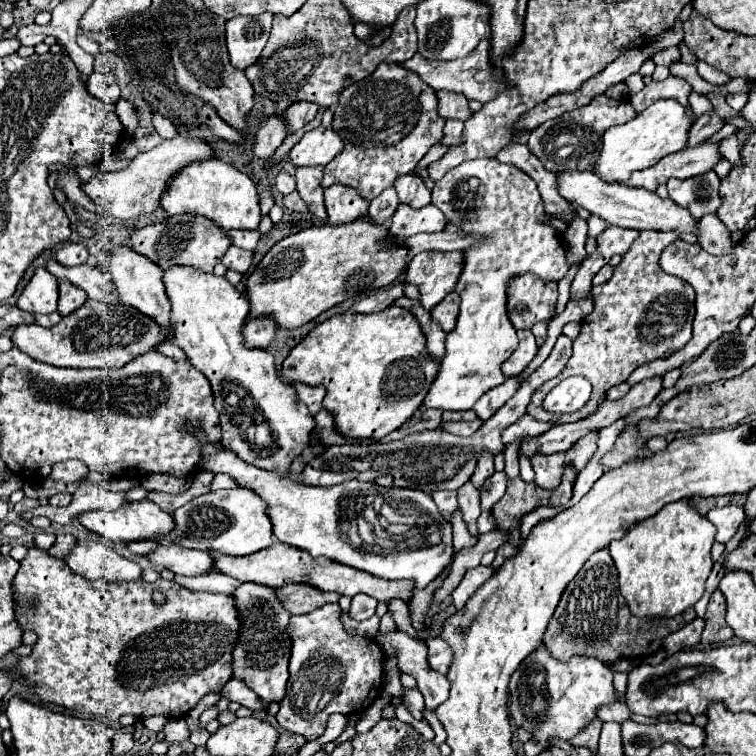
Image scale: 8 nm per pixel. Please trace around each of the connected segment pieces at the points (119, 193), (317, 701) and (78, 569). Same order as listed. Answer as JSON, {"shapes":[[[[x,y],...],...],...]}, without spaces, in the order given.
{"shapes":[[[[175,137],[175,139],[165,139],[161,145],[147,153],[139,153],[125,169],[119,171],[107,171],[101,175],[95,175],[91,181],[83,183],[81,189],[85,195],[101,205],[107,213],[119,219],[131,219],[139,217],[145,213],[151,213],[159,207],[159,197],[163,195],[163,189],[167,187],[169,179],[183,167],[193,161],[203,161],[211,159],[213,151],[207,143],[197,141],[197,139],[185,139],[185,137]]],[[[337,603],[325,605],[323,609],[315,609],[313,613],[307,613],[307,615],[293,615],[287,625],[287,633],[291,637],[291,659],[289,659],[291,677],[287,681],[287,697],[281,701],[277,721],[285,731],[299,733],[307,741],[315,741],[317,737],[323,735],[329,715],[363,713],[371,705],[371,701],[379,695],[383,687],[383,659],[385,657],[375,639],[351,635],[345,631],[341,623],[341,607]]],[[[79,539],[75,541],[69,555],[65,555],[66,564],[79,575],[87,579],[107,579],[107,581],[139,581],[141,579],[141,567],[117,555],[113,549],[109,549],[103,543]]]]}

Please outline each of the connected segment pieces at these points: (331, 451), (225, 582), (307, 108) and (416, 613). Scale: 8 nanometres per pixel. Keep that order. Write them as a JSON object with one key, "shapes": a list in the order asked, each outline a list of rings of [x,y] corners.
{"shapes":[[[[559,335],[551,355],[541,363],[539,369],[535,369],[521,383],[519,393],[515,393],[515,397],[511,397],[511,401],[507,401],[507,405],[503,405],[503,409],[499,409],[499,413],[495,413],[495,417],[487,419],[481,425],[481,429],[469,437],[457,437],[457,435],[451,435],[443,429],[433,429],[433,431],[411,433],[405,439],[391,441],[391,443],[333,445],[323,455],[315,457],[311,463],[305,465],[303,483],[305,485],[319,485],[319,487],[333,487],[333,485],[339,485],[339,483],[349,481],[349,479],[373,481],[379,475],[387,475],[387,471],[389,471],[393,477],[393,483],[397,487],[409,487],[409,489],[419,489],[419,491],[427,491],[427,493],[435,491],[435,489],[455,491],[463,483],[469,481],[469,477],[473,475],[477,461],[485,449],[493,457],[505,449],[505,445],[501,441],[501,433],[509,425],[513,425],[519,417],[525,415],[527,401],[531,399],[531,395],[545,381],[549,381],[551,377],[557,377],[563,371],[563,367],[567,365],[569,357],[571,357],[571,339],[565,335]]],[[[207,573],[207,577],[183,577],[183,575],[175,575],[175,581],[191,591],[209,591],[209,593],[227,593],[233,595],[235,587],[241,585],[237,579],[223,575],[223,573]]],[[[293,103],[285,109],[285,119],[287,119],[287,125],[289,125],[289,133],[295,133],[299,131],[301,127],[305,127],[307,123],[311,123],[315,119],[319,111],[319,105],[315,103]]],[[[451,563],[445,567],[445,571],[437,577],[435,583],[431,583],[431,585],[425,587],[425,589],[417,589],[417,591],[415,591],[415,597],[409,601],[411,623],[415,625],[417,631],[425,631],[425,629],[427,629],[427,627],[425,627],[425,615],[427,615],[427,611],[429,611],[429,605],[431,605],[431,601],[433,601],[435,591],[443,585],[443,581],[445,581],[445,577],[449,577],[449,573],[451,573]]]]}

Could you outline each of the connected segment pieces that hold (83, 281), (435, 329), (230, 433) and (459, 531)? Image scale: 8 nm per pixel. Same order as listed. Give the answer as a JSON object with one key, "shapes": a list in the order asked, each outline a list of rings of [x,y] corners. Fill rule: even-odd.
{"shapes":[[[[47,259],[45,269],[51,275],[55,275],[57,279],[65,279],[71,285],[83,289],[89,295],[89,299],[103,301],[105,295],[109,293],[109,275],[103,273],[97,265],[83,263],[83,265],[75,265],[75,267],[65,267],[65,265],[57,263],[55,259]]],[[[399,297],[399,299],[395,301],[395,305],[409,309],[409,311],[419,319],[421,329],[423,329],[423,333],[425,333],[425,337],[427,337],[427,349],[429,349],[431,357],[435,357],[435,359],[441,361],[441,359],[443,359],[443,353],[445,353],[445,333],[443,333],[441,325],[435,323],[435,321],[431,319],[429,311],[423,309],[423,305],[421,305],[419,301],[415,301],[415,299]]],[[[191,267],[167,269],[163,283],[173,305],[173,321],[177,331],[173,343],[187,353],[189,363],[211,383],[215,397],[213,405],[219,411],[219,427],[223,431],[223,445],[229,445],[243,461],[259,469],[285,475],[291,463],[309,447],[315,419],[297,399],[295,389],[279,377],[273,355],[245,345],[243,325],[249,315],[249,301],[225,277]],[[259,423],[265,423],[271,429],[277,445],[275,449],[257,449],[257,445],[245,437],[251,435],[251,429]],[[261,455],[267,455],[267,459]]],[[[459,509],[453,513],[450,522],[453,529],[453,557],[455,557],[455,553],[459,553],[463,547],[477,543],[477,539],[469,535],[467,525],[463,523],[463,515]]]]}

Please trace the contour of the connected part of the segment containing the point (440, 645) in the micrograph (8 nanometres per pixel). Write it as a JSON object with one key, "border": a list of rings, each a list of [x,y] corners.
{"border":[[[431,637],[431,639],[427,639],[427,649],[429,649],[427,661],[429,661],[431,669],[435,669],[435,671],[439,671],[439,673],[445,675],[449,671],[451,661],[453,661],[451,647],[443,639]]]}

